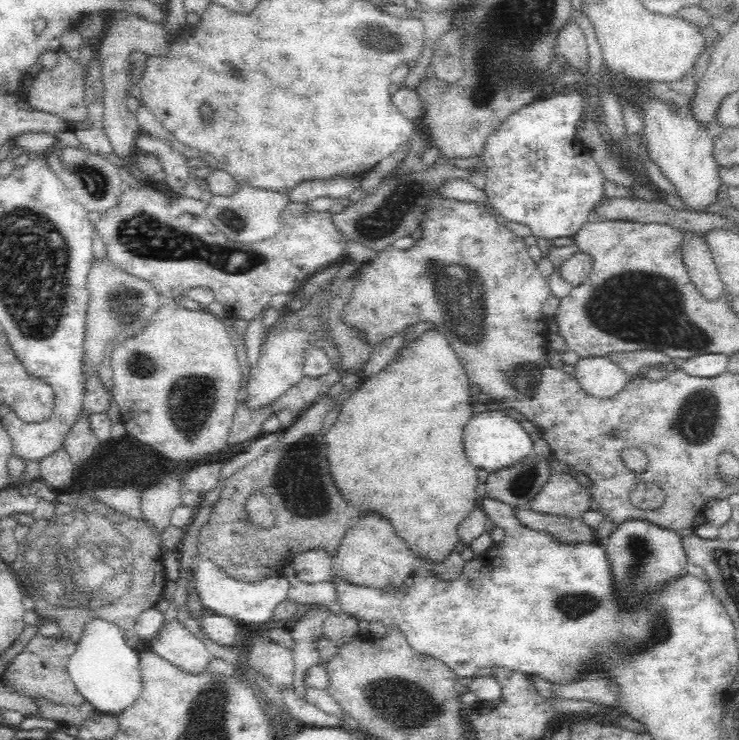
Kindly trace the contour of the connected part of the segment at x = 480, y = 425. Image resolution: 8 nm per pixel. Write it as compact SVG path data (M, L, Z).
M486 410L486 412L480 412L480 414L472 414L466 420L464 430L462 430L462 450L464 450L464 456L468 458L468 462L474 468L486 470L490 474L494 470L510 466L510 464L518 462L520 458L524 458L526 454L534 452L532 450L532 440L524 432L524 428L520 426L520 422L508 418L504 412L496 412L496 410Z

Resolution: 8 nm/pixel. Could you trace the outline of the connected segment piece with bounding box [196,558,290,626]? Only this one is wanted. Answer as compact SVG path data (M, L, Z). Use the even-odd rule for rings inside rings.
M200 558L196 562L196 566L200 568L198 570L198 590L200 590L200 596L202 596L202 602L216 616L230 618L232 622L238 622L238 624L244 624L244 626L252 626L252 624L260 626L260 624L272 622L274 614L276 614L276 608L282 602L286 602L290 580L284 578L284 576L270 576L268 582L264 582L260 586L248 586L248 584L234 582L232 578L222 574L218 570L218 566L214 566L212 562L206 562L204 558Z

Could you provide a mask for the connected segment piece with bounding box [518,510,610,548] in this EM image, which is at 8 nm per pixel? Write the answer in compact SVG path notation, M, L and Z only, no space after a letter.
M518 510L518 518L522 524L536 532L544 532L552 540L562 546L602 546L608 548L610 538L600 536L598 528L590 528L584 524L582 518L560 518L548 514L534 514L530 510Z

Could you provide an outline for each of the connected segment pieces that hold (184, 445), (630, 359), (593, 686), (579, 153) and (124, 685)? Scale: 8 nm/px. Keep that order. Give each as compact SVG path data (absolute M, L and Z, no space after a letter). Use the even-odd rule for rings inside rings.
M160 306L138 332L126 336L118 344L112 360L112 392L128 436L148 444L158 456L180 468L182 474L226 458L226 438L238 408L236 396L242 390L242 366L236 350L226 338L220 318L200 308L180 310L174 306Z
M638 350L638 352L606 352L602 358L610 360L612 364L616 364L624 376L628 378L636 378L640 376L640 368L642 366L664 366L670 364L670 356L666 352L658 352L658 350Z
M534 676L534 682L536 688L540 688L540 692L548 692L548 688L554 688L562 698L570 698L570 700L580 700L580 702L596 702L600 706L612 706L612 700L614 700L614 694L608 690L608 686L604 684L604 680L600 678L592 678L592 680L584 680L580 682L578 686L572 686L572 688L556 688L556 686L550 686L546 682L542 682L540 678Z
M552 94L528 106L522 106L510 114L506 114L498 128L490 132L484 142L484 150L480 154L482 164L486 166L486 188L484 194L494 206L496 214L506 222L518 222L530 226L534 242L536 238L556 240L556 238L574 238L592 218L594 208L604 200L604 172L598 168L594 158L584 156L588 150L582 140L576 136L576 128L582 116L582 94Z
M90 620L82 638L76 644L76 654L70 658L68 674L78 692L90 702L96 712L104 714L122 714L126 708L134 706L142 696L142 662L134 648L130 648L124 640L124 634L116 624L106 620Z

